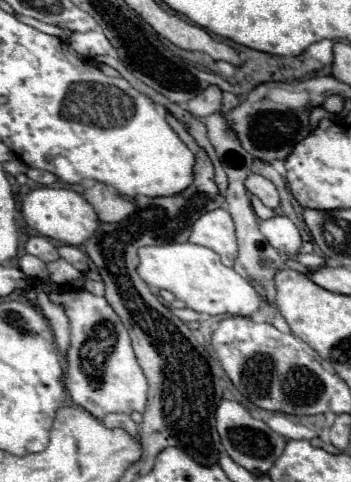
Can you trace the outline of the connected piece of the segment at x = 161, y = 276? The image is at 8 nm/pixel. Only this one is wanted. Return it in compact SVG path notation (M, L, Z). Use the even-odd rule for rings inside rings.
M172 242L164 246L140 248L138 256L138 274L148 286L170 290L178 300L182 300L188 308L196 312L204 312L210 316L252 316L262 304L262 298L252 288L252 284L248 284L248 280L244 280L234 268L224 266L220 262L220 256L210 248L192 242Z

